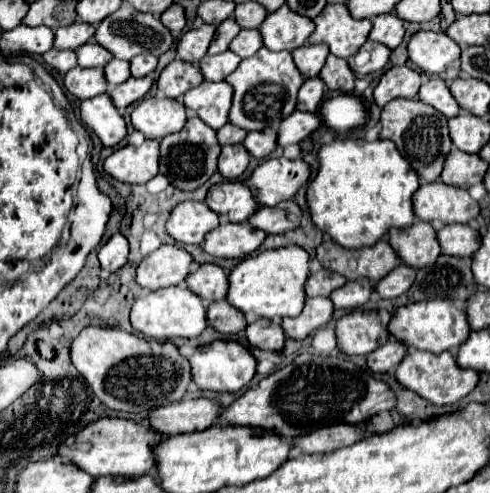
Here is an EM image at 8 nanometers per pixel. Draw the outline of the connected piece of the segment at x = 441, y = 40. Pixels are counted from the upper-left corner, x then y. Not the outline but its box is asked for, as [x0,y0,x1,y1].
[409,31,461,73]

